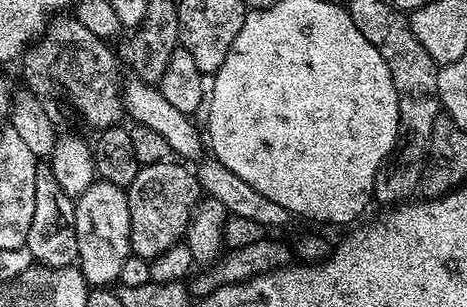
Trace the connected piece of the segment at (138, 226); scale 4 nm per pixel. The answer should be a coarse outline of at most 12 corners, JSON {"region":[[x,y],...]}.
{"region":[[178,160],[139,166],[125,187],[130,252],[185,239],[198,175]]}

